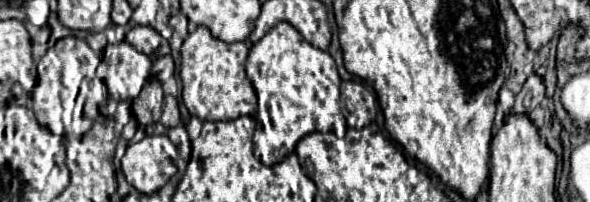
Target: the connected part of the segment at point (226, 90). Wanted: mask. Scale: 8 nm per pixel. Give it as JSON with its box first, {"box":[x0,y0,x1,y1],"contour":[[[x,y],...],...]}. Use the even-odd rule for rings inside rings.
{"box":[182,27,256,121],"contour":[[[198,27],[182,43],[182,101],[190,115],[202,121],[230,121],[240,115],[256,113],[256,91],[246,77],[244,61],[248,47],[244,43],[224,43],[212,37],[208,27]]]}

